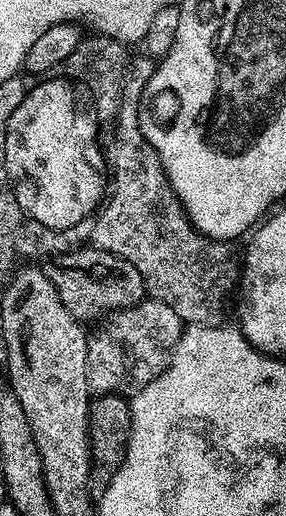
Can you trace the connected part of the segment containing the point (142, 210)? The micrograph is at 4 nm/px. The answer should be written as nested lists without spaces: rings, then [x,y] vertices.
[[[145,54],[136,55],[129,61],[122,88],[122,101],[119,104],[118,117],[115,122],[115,172],[117,177],[117,193],[112,196],[113,203],[100,208],[94,220],[93,247],[116,254],[124,258],[136,270],[140,270],[146,291],[153,299],[164,302],[180,314],[187,325],[200,324],[217,327],[225,320],[226,310],[230,302],[232,290],[240,282],[240,260],[234,254],[235,245],[230,242],[213,240],[204,233],[198,232],[188,217],[180,198],[172,190],[168,174],[156,154],[156,150],[144,138],[144,130],[140,130],[140,102],[144,94],[144,86],[152,78],[156,64]]]

